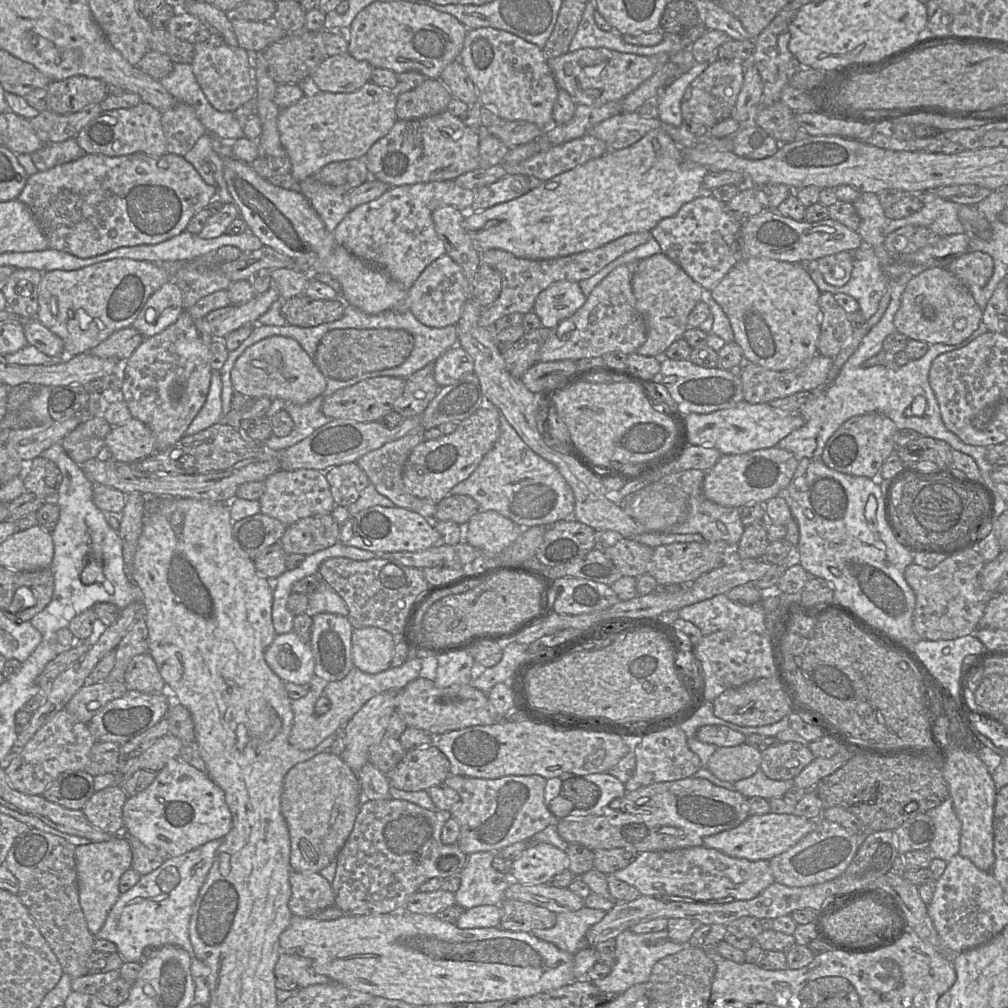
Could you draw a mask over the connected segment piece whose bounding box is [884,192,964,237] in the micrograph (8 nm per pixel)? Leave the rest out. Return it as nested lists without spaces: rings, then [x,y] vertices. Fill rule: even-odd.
[[[923,192],[918,195],[923,202],[922,208],[902,219],[887,218],[885,236],[907,225],[926,227],[940,237],[964,233],[964,227],[958,215],[959,204],[944,200],[934,192]]]

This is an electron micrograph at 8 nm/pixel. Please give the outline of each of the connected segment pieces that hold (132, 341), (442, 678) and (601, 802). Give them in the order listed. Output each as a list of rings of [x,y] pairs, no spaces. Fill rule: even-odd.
[[[129,326],[112,333],[104,341],[88,352],[100,358],[127,360],[145,338],[134,327]]]
[[[468,651],[437,653],[434,683],[445,688],[455,684],[470,684],[474,659]]]
[[[593,773],[583,776],[586,780],[596,784],[601,795],[597,803],[585,810],[574,808],[570,816],[575,815],[604,815],[609,814],[610,803],[616,798],[622,798],[626,793],[624,783],[609,773]]]

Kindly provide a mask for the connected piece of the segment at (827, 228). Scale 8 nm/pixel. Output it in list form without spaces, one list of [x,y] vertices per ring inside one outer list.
[[[773,210],[743,221],[740,230],[740,258],[768,258],[777,261],[801,263],[818,260],[839,252],[854,252],[863,243],[857,231],[842,223],[826,219],[810,223],[784,217]]]

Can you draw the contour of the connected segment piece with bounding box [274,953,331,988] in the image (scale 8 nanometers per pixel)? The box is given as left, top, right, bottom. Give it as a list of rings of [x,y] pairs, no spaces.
[[[281,953],[274,972],[276,977],[291,978],[299,988],[331,981],[327,976],[316,973],[309,959],[296,954]]]

